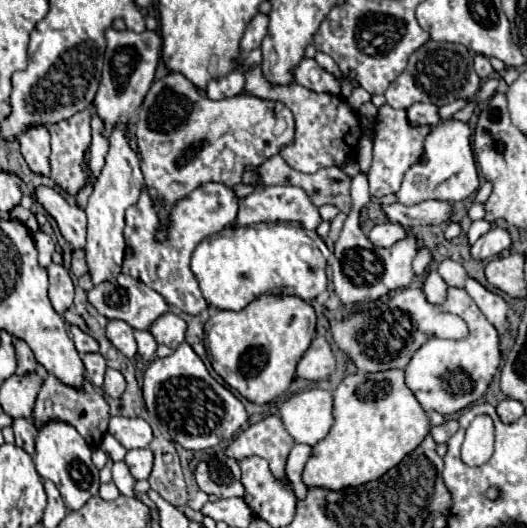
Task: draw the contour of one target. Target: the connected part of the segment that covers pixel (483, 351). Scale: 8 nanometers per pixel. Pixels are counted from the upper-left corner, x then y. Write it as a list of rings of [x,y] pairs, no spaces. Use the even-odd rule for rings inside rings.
[[[459,287],[447,289],[447,299],[439,309],[443,313],[459,315],[467,323],[469,335],[459,341],[429,337],[415,351],[409,365],[405,367],[405,383],[413,391],[413,395],[417,397],[417,401],[421,403],[421,407],[425,411],[439,411],[441,415],[451,415],[451,413],[457,413],[457,411],[469,407],[471,403],[479,401],[487,393],[487,389],[501,365],[499,345],[503,339],[511,337],[511,331],[507,327],[505,333],[499,333],[495,329],[495,325],[483,317],[483,313],[471,301],[467,291],[459,289]]]

